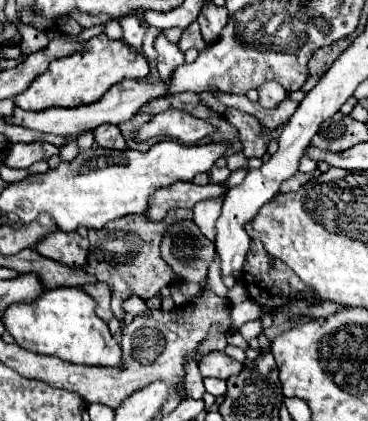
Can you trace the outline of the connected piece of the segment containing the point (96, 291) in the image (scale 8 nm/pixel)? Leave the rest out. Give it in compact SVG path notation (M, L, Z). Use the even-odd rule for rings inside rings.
M96 282L96 284L86 284L86 286L82 286L82 290L84 290L90 298L96 300L96 316L102 318L102 320L108 324L110 332L112 332L112 334L120 332L120 322L118 322L118 320L114 318L114 314L110 312L110 286L106 286L106 284L102 284L102 282Z

